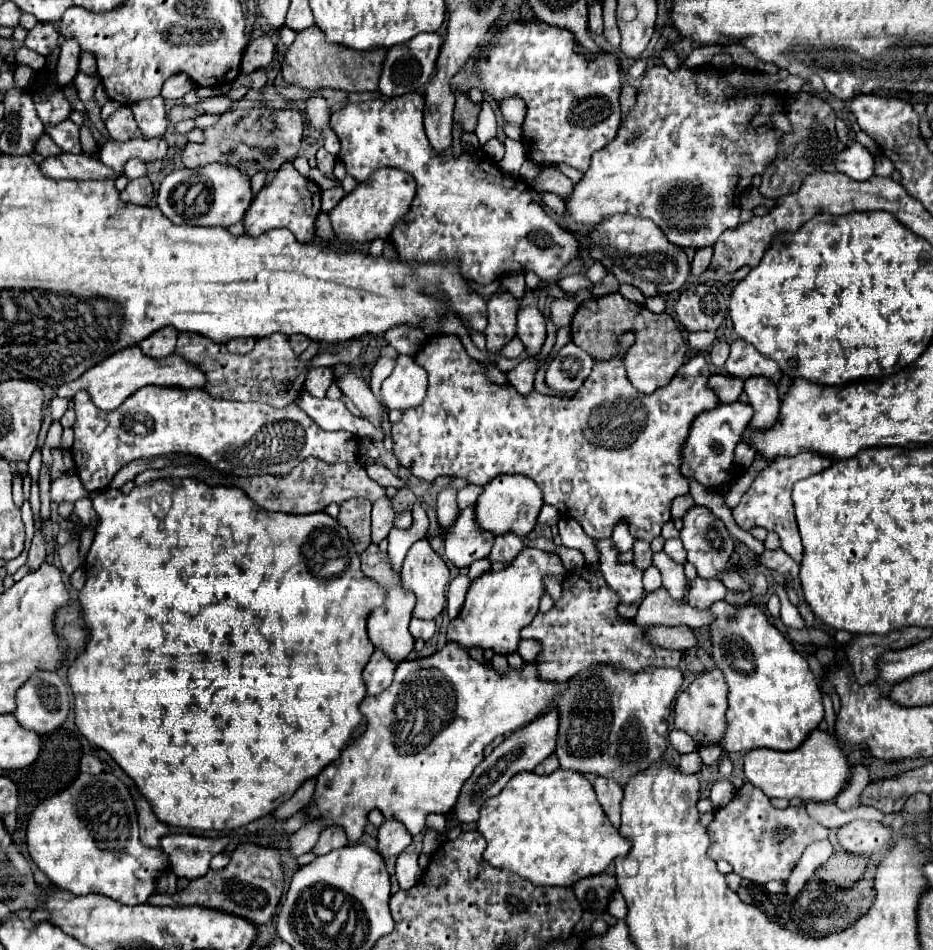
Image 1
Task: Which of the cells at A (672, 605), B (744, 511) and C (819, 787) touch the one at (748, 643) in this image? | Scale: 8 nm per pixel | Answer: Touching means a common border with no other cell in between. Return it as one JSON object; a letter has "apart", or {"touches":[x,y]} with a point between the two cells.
{"A":{"touches":[710,619]},"B":"apart","C":{"touches":[779,749]}}

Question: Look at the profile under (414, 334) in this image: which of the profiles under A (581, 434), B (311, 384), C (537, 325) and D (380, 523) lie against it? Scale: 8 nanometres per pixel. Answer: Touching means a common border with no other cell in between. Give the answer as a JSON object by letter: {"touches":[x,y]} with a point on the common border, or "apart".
{"A":{"touches":[421,345]},"B":"apart","C":"apart","D":"apart"}

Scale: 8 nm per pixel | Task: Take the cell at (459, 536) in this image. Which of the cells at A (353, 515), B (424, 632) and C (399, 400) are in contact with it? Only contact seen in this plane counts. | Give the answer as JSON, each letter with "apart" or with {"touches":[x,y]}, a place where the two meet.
{"A":"apart","B":"apart","C":"apart"}

